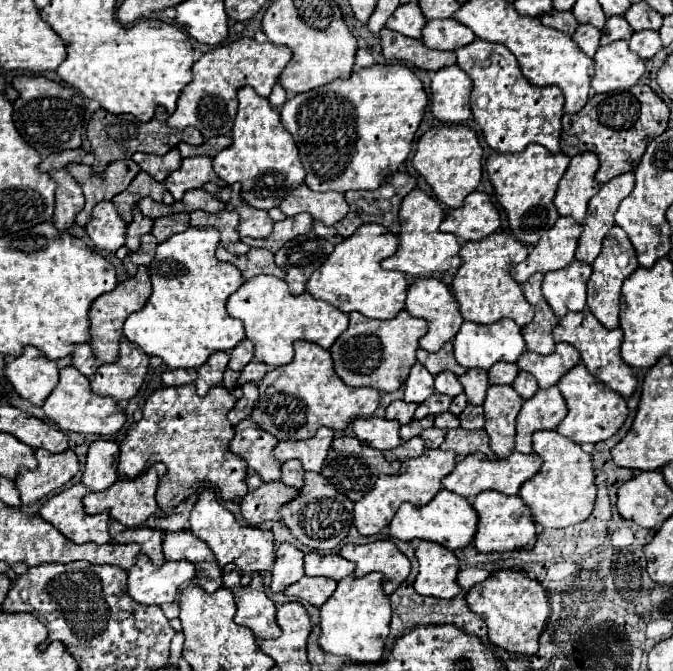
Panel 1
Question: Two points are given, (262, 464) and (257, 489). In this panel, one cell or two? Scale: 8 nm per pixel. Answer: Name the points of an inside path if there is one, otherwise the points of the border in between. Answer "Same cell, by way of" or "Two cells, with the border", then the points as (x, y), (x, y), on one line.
Two cells, with the border (249, 472), (253, 474), (258, 474), (264, 481), (267, 482), (276, 482), (280, 480)

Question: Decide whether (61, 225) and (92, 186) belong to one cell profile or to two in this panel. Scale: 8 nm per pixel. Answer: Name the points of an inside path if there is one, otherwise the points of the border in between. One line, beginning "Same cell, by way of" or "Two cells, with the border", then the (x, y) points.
Two cells, with the border (66, 168), (71, 173), (71, 176), (81, 185), (85, 197), (83, 209), (78, 211), (78, 214), (75, 216), (75, 222)

